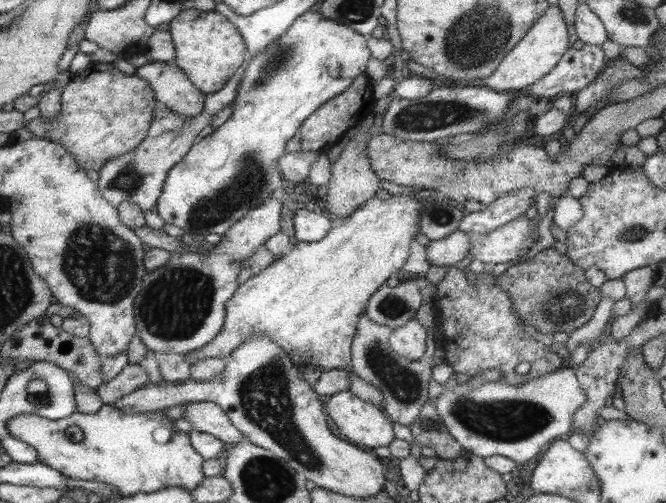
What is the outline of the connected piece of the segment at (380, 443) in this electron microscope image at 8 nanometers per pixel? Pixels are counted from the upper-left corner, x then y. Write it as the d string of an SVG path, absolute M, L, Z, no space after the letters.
M349 390L333 394L326 401L326 413L347 441L365 449L390 447L394 432L390 420L374 404L358 400Z

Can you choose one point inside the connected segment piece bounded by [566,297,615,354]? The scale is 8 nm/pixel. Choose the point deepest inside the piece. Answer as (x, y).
(589, 333)

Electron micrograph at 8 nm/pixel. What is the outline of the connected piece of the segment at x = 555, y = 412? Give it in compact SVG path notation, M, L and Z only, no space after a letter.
M568 368L554 370L533 381L514 386L510 386L504 379L489 381L475 388L466 387L466 382L458 383L454 390L445 388L444 392L429 402L432 402L449 434L464 451L484 459L495 455L504 456L522 464L542 452L542 446L548 450L555 441L566 436L572 430L574 416L577 416L578 409L586 404L586 400L588 396L577 378L576 370Z

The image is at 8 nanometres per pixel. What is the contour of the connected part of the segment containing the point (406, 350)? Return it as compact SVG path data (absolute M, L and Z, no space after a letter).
M414 318L394 329L389 336L389 343L400 356L411 361L423 361L423 354L426 352L426 333L424 326Z

